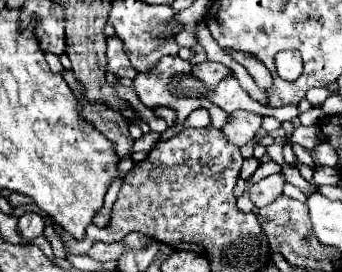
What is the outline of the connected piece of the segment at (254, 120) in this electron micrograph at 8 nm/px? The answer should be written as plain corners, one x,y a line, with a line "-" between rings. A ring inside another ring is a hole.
236,111
230,115
230,123
224,125
224,133
228,133
228,137
232,137
232,143
236,145
244,145
248,143
248,139
254,137
254,133
262,127
262,117
248,113
248,111

